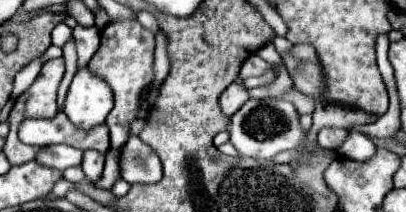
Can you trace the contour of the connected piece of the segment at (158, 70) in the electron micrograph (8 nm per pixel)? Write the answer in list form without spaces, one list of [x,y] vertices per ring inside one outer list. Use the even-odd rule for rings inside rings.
[[[160,32],[156,34],[156,58],[154,58],[154,80],[162,82],[170,70],[168,66],[168,54],[166,54],[166,36]]]

